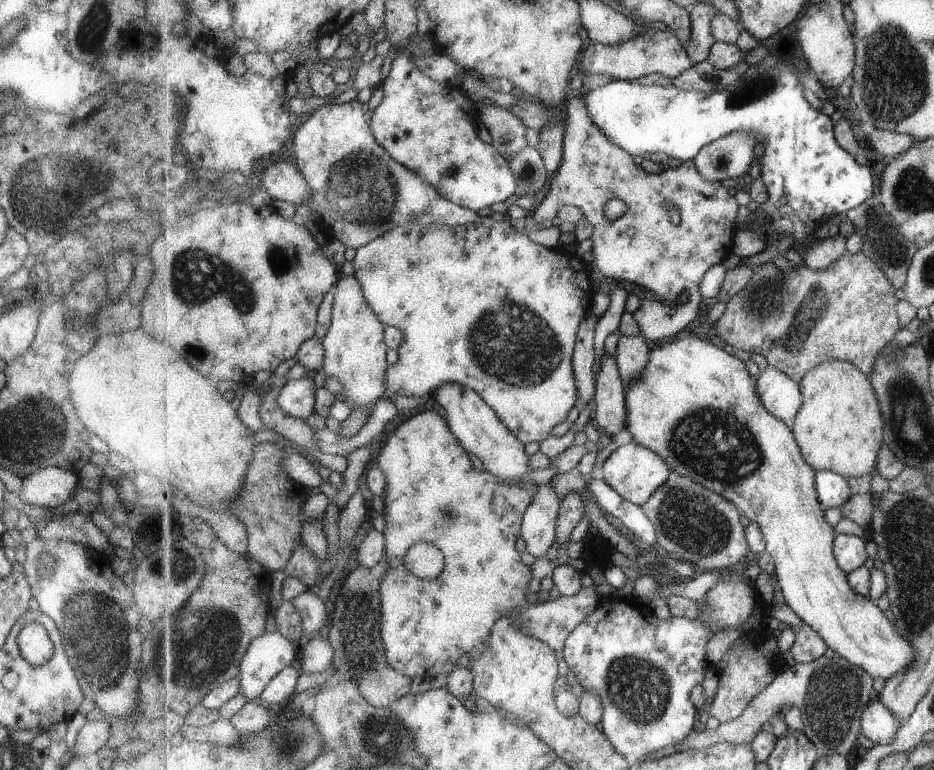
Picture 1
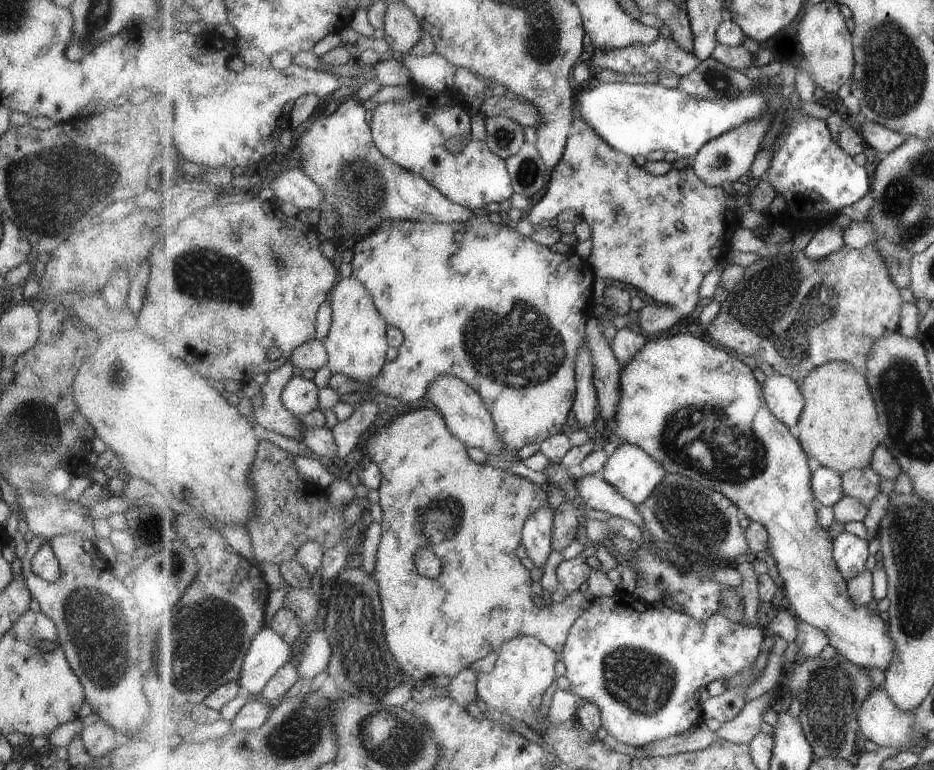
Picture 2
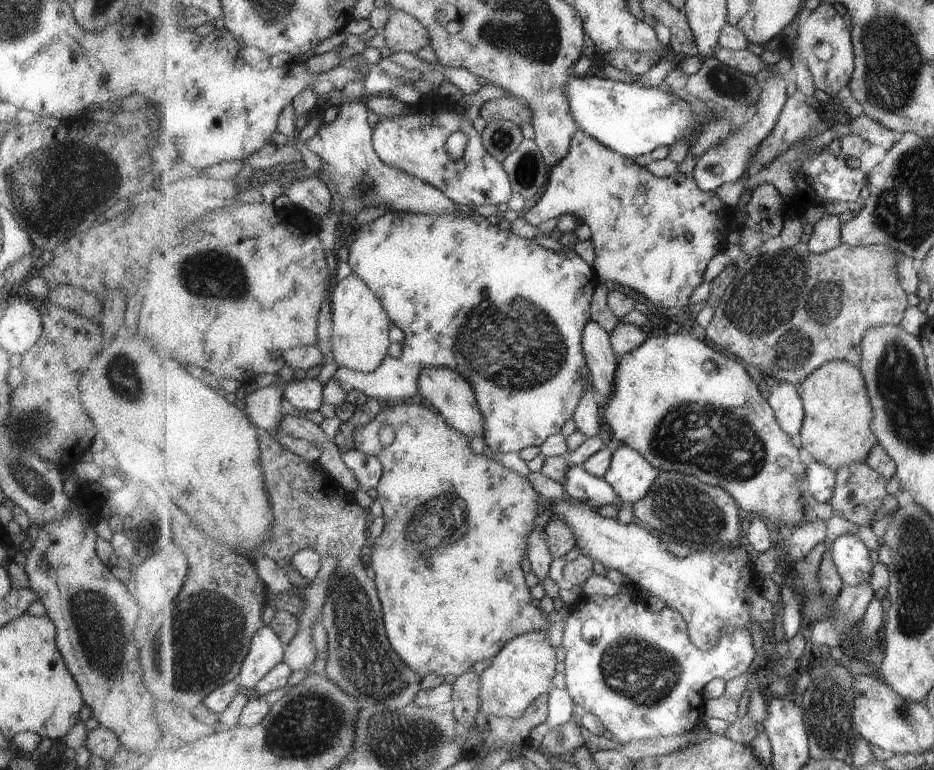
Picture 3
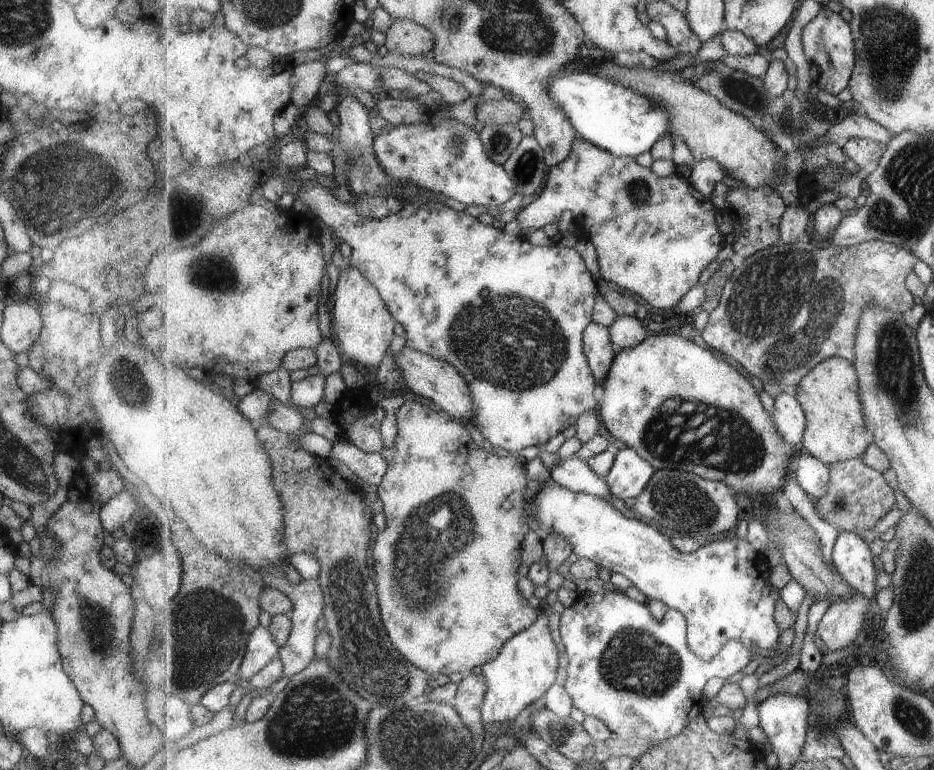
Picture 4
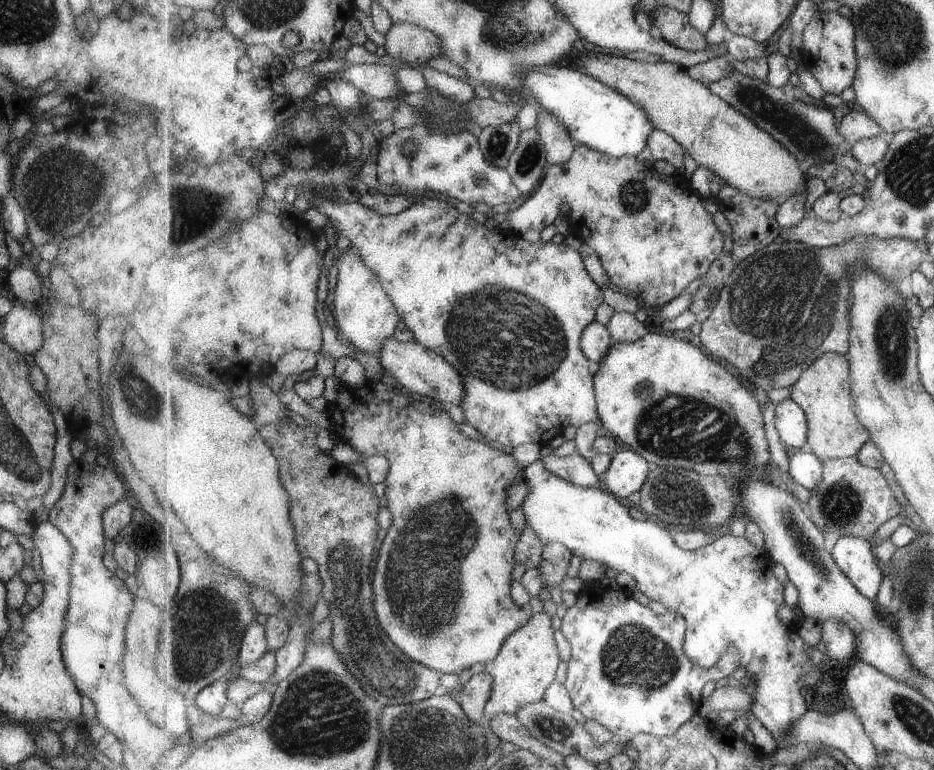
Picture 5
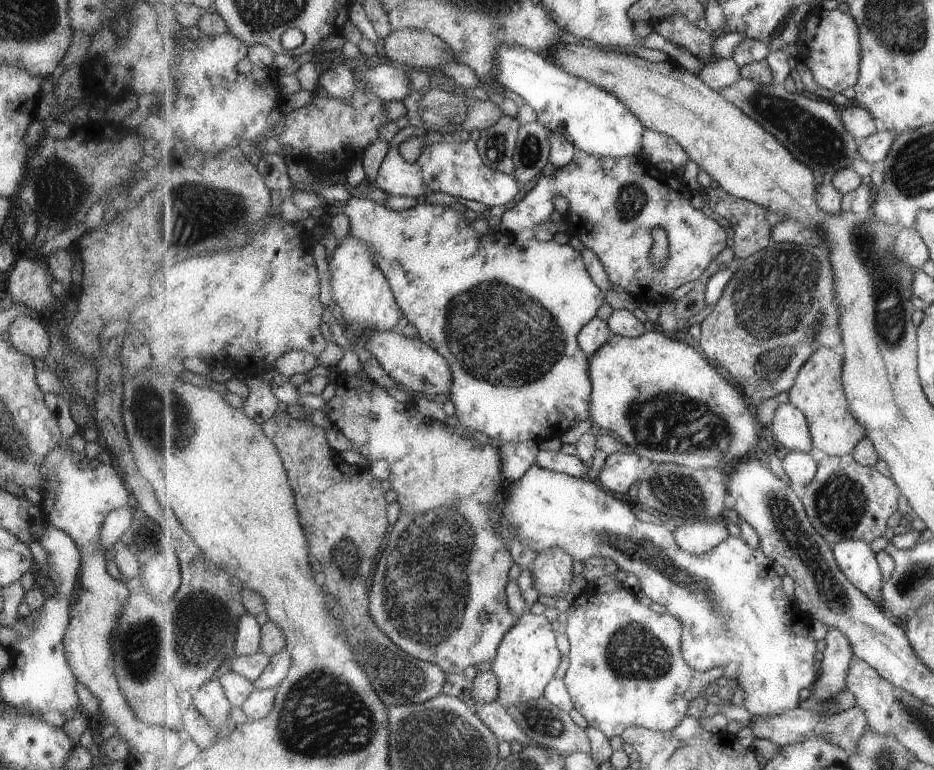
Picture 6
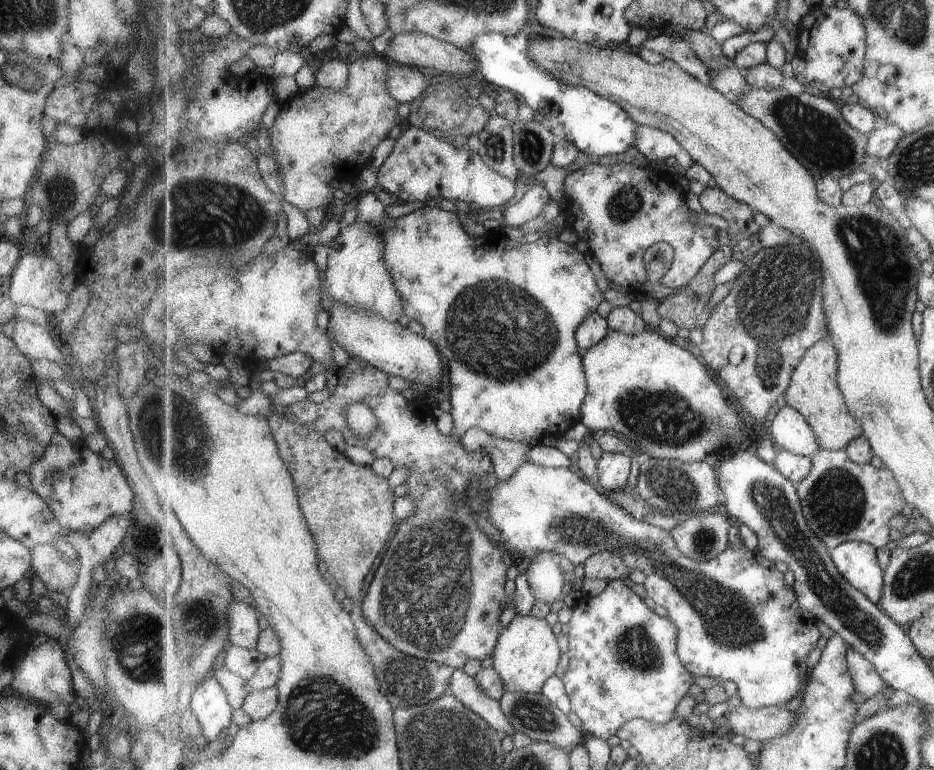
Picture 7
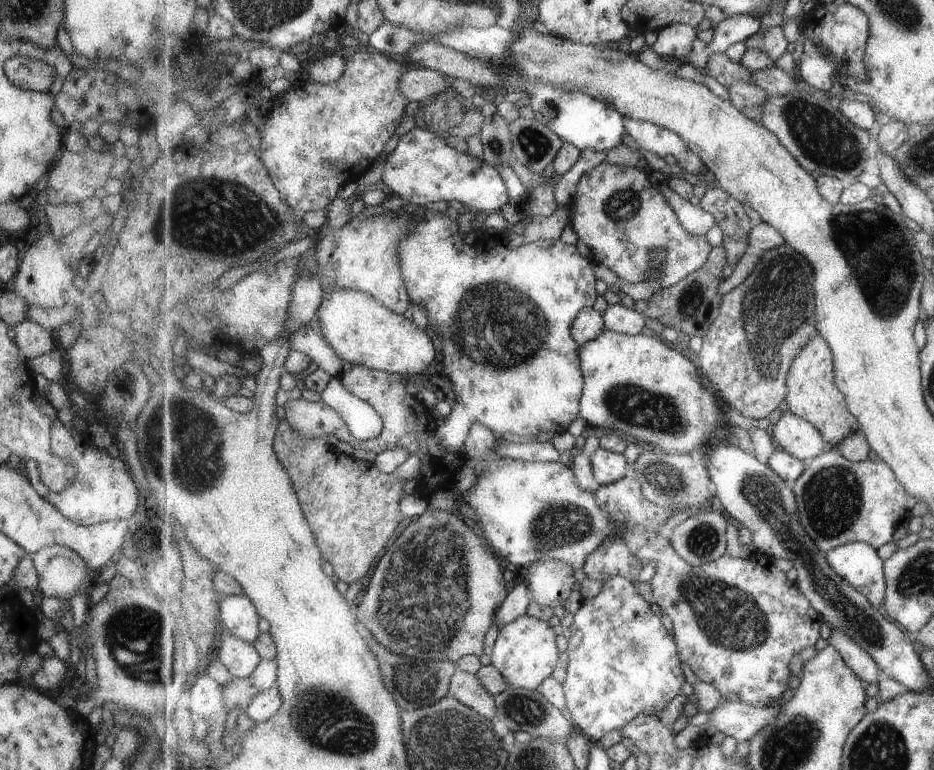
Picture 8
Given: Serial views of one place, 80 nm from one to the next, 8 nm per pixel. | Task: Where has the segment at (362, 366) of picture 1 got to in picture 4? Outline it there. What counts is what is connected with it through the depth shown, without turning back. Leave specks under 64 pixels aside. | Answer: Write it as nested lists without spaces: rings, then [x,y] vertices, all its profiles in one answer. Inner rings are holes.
[[[348,263],[348,268],[341,271],[335,288],[334,308],[331,313],[331,333],[339,346],[344,358],[353,361],[357,366],[375,368],[387,358],[391,340],[396,335],[397,321],[388,307],[379,289],[371,282],[370,278],[360,269]]]

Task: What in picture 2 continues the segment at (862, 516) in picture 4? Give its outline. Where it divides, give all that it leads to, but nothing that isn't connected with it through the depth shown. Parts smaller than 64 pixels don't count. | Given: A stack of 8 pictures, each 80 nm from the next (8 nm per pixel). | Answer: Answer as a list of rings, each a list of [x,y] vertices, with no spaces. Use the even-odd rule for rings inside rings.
[[[871,466],[853,469],[842,474],[842,487],[845,496],[856,498],[865,507],[871,506],[873,500],[881,494],[882,476]]]

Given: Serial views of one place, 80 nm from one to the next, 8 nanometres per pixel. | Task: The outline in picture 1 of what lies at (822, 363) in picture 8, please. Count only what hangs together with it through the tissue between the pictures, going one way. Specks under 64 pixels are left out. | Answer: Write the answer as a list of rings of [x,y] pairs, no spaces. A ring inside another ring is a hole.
[[[839,359],[828,360],[817,368],[811,369],[800,382],[804,396],[803,406],[800,408],[794,424],[794,433],[802,448],[806,461],[817,471],[830,470],[844,476],[860,477],[873,472],[888,479],[897,478],[906,464],[884,444],[884,424],[882,406],[879,402],[870,376],[858,369],[854,364]]]

